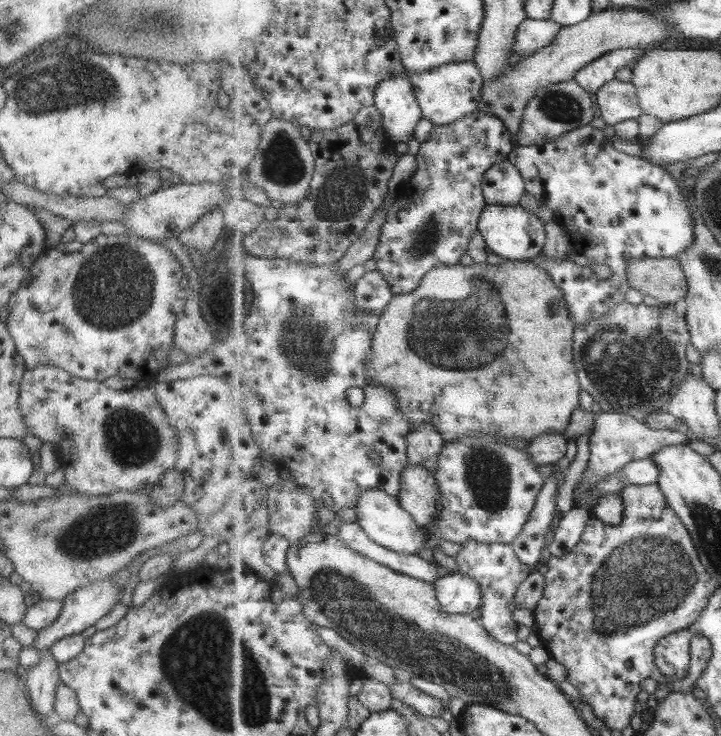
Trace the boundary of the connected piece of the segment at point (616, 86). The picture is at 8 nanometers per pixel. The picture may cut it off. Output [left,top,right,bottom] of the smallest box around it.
[596,78,644,125]

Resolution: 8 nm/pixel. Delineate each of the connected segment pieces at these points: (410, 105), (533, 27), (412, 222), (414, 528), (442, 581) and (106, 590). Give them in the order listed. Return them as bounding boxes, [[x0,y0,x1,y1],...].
[[374,73,424,143],[512,19,563,58],[374,110,515,295],[356,490,427,555],[434,573,482,614],[32,576,121,651]]

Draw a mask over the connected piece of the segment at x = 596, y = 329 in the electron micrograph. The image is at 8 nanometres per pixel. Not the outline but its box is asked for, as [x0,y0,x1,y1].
[574,301,692,421]

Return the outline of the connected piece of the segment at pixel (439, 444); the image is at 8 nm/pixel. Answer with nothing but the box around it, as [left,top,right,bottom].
[408,425,447,464]

